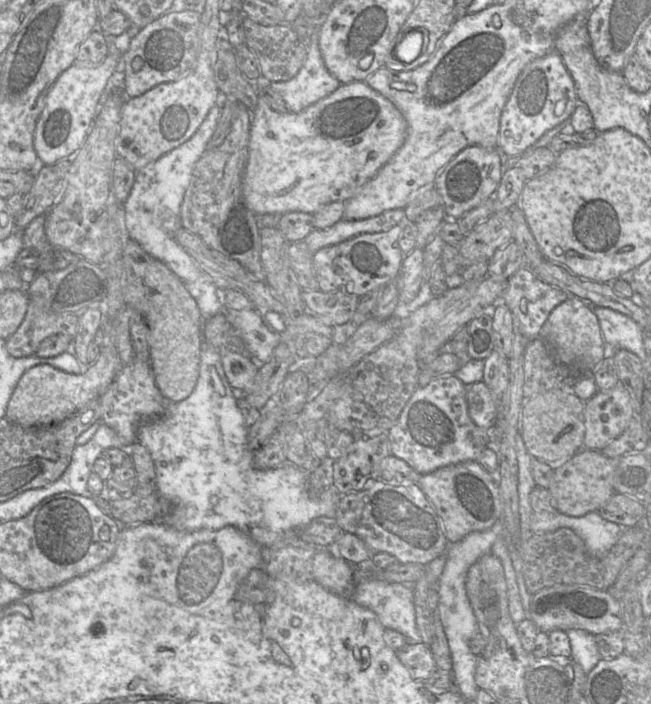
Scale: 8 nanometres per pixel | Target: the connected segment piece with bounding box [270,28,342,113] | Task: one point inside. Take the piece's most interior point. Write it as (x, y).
(313, 82)

